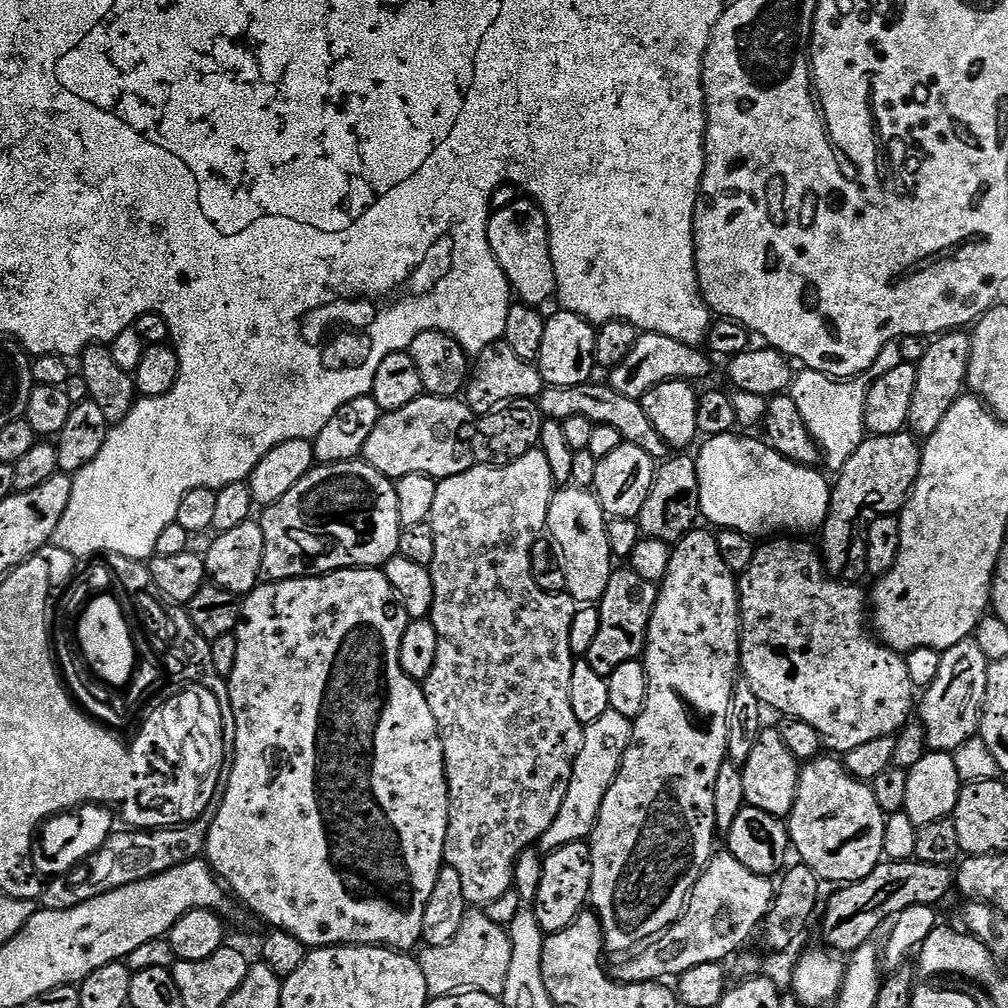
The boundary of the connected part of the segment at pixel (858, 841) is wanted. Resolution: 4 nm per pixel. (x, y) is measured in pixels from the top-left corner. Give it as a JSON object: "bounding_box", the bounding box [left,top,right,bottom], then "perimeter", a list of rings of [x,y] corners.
{"bounding_box":[786,759,886,886],"perimeter":[[[824,759],[807,761],[800,769],[798,794],[792,813],[786,818],[788,839],[795,855],[797,852],[800,855],[797,857],[811,866],[821,881],[828,883],[829,880],[830,883],[836,884],[832,886],[843,886],[866,878],[885,859],[882,834],[886,814],[882,806],[878,806],[878,798],[874,798],[871,783],[850,775],[839,759]]]}

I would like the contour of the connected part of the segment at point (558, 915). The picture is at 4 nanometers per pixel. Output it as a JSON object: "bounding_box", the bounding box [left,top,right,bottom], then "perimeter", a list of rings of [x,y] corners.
{"bounding_box":[534,843,592,934],"perimeter":[[[587,843],[567,844],[547,853],[541,866],[541,882],[534,901],[538,926],[545,934],[566,930],[585,911],[592,895],[592,849]]]}

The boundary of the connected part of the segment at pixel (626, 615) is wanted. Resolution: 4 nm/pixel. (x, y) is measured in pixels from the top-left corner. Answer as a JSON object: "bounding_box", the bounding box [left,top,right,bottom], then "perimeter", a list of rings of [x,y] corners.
{"bounding_box":[586,567,657,678],"perimeter":[[[617,567],[613,571],[610,586],[606,586],[606,594],[598,601],[600,611],[598,632],[586,655],[590,666],[594,666],[598,674],[607,678],[613,670],[622,666],[622,662],[640,660],[643,657],[657,591],[657,585],[642,578],[642,574],[632,571],[631,567]]]}

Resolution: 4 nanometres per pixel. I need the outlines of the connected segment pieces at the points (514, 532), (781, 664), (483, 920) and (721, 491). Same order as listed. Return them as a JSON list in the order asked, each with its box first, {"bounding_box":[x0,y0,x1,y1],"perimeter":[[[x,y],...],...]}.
[{"bounding_box":[422,447,585,906],"perimeter":[[[543,447],[531,448],[522,458],[509,464],[477,464],[462,474],[454,474],[438,483],[438,494],[434,494],[434,510],[431,526],[434,530],[434,562],[432,581],[434,582],[434,602],[430,619],[438,634],[438,658],[434,658],[434,670],[422,682],[426,702],[430,702],[430,714],[440,727],[440,741],[444,751],[444,773],[448,779],[448,829],[444,843],[444,863],[458,870],[462,878],[462,894],[469,906],[488,906],[495,900],[513,891],[515,862],[519,855],[531,849],[550,830],[562,802],[566,802],[566,790],[570,790],[574,762],[582,750],[585,725],[574,718],[570,707],[570,674],[574,663],[571,650],[570,632],[578,605],[567,591],[547,592],[536,581],[537,573],[532,566],[532,548],[536,541],[545,535],[550,514],[550,502],[557,487],[555,478],[550,474],[550,462]]]},{"bounding_box":[739,538,914,754],"perimeter":[[[772,538],[761,543],[756,549],[752,564],[739,577],[740,590],[740,667],[743,679],[754,690],[761,705],[777,708],[781,717],[810,722],[824,739],[825,749],[833,748],[836,754],[854,750],[854,746],[863,746],[866,742],[874,742],[874,738],[895,737],[900,727],[913,715],[914,689],[910,682],[910,670],[906,666],[904,656],[891,646],[881,642],[870,628],[870,596],[867,591],[860,589],[861,585],[826,574],[824,558],[819,547],[811,544],[808,538]]]},{"bounding_box":[419,911,512,997],"perimeter":[[[468,911],[462,918],[458,934],[454,934],[446,946],[425,947],[424,953],[419,953],[422,978],[426,978],[429,997],[453,996],[455,992],[481,992],[503,997],[506,974],[510,974],[512,943],[507,927],[491,920],[484,912],[487,911]]]},{"bounding_box":[695,431,832,538],"perimeter":[[[735,431],[727,432],[721,436],[709,436],[699,445],[700,456],[695,457],[696,469],[698,470],[698,490],[700,491],[700,514],[706,521],[709,520],[712,524],[717,524],[717,529],[723,530],[729,528],[730,530],[738,530],[742,534],[751,536],[753,538],[772,538],[777,534],[812,534],[815,530],[823,529],[826,522],[826,514],[830,510],[830,498],[832,497],[832,484],[827,480],[822,473],[816,472],[815,467],[806,464],[795,464],[794,461],[785,458],[781,452],[777,452],[771,444],[765,442],[763,439],[755,440],[752,434],[744,434],[748,436],[736,436]]]}]

